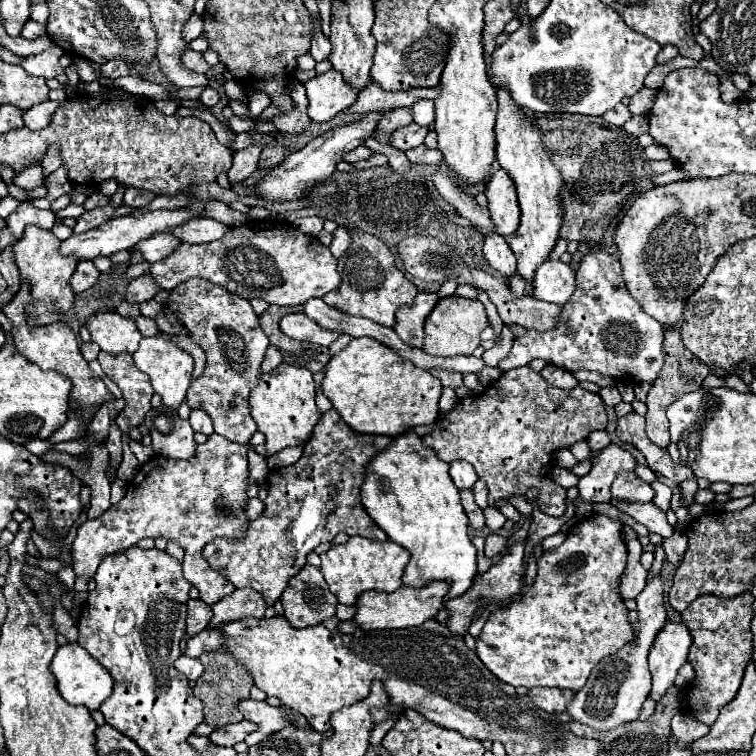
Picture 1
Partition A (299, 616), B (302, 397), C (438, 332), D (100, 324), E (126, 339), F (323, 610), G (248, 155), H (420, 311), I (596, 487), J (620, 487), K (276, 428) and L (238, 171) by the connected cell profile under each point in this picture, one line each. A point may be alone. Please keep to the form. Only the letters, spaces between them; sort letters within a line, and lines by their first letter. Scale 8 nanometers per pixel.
A F
B K
C
D E
G L
H
I
J

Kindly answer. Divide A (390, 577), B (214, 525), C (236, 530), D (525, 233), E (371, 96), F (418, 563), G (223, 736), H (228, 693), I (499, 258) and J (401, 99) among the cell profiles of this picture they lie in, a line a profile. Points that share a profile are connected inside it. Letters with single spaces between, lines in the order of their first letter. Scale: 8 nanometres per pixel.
A
B C
D
E J
F
G
H
I

